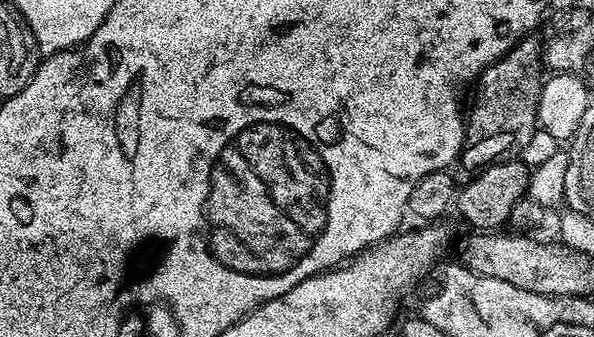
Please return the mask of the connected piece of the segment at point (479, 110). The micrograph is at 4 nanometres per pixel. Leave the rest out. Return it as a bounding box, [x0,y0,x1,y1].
[460,35,544,175]

